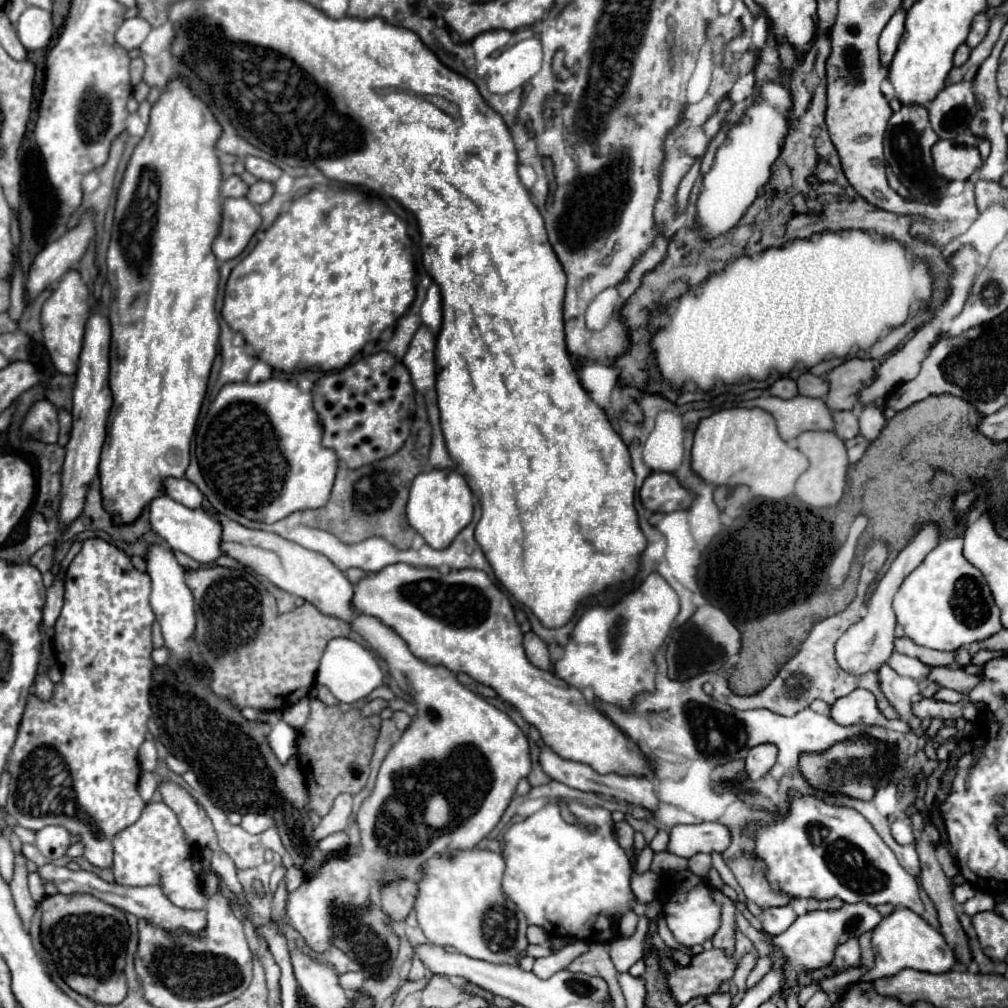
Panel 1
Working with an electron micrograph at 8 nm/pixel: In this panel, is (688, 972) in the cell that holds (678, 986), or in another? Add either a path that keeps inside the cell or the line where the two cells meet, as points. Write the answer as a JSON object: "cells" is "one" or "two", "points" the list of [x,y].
{"cells":"one","points":[[682,979]]}

